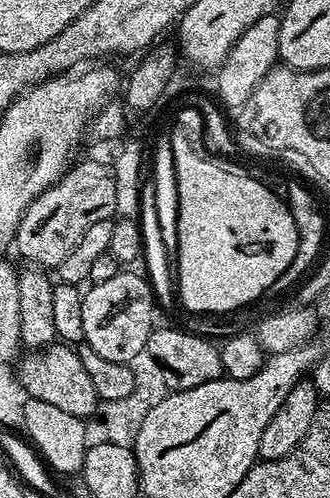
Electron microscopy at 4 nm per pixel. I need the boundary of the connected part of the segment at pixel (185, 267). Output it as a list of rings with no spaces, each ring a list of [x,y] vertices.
[[[182,136],[182,140],[178,140],[178,144],[170,144],[172,152],[178,152],[178,160],[176,162],[176,190],[180,198],[180,210],[178,211],[178,248],[176,251],[176,296],[182,304],[190,312],[230,312],[233,308],[242,308],[245,304],[253,302],[257,296],[266,296],[270,291],[270,287],[286,270],[297,252],[297,228],[293,221],[292,214],[287,208],[287,201],[281,200],[272,194],[270,189],[261,180],[257,180],[245,168],[240,165],[233,164],[230,160],[221,160],[218,156],[213,156],[213,151],[207,147],[204,151],[198,152],[198,148],[190,148],[190,144],[186,144],[186,136]]]

